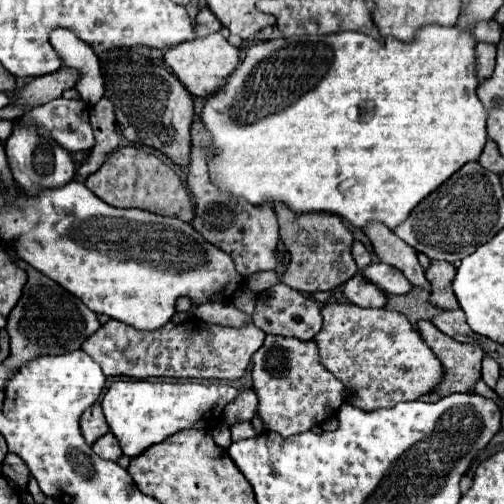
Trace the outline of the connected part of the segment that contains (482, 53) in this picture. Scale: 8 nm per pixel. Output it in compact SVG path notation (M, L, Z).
M477 42L475 48L477 54L477 80L483 82L493 74L495 68L495 46L493 44L485 44L485 42Z

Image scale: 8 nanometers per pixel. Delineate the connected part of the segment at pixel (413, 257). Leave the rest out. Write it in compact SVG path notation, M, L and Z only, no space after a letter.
M373 222L363 230L369 236L373 250L381 262L387 262L389 266L401 270L405 274L405 278L411 282L411 286L415 286L415 288L429 286L429 282L425 280L423 268L417 262L417 252L409 244L405 244L401 238L397 238L393 234L393 230L389 230L387 226L383 226L379 222Z

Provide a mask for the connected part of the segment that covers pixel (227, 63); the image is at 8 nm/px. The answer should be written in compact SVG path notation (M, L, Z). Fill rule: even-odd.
M219 32L203 36L203 38L195 38L189 40L185 44L177 44L173 48L169 48L163 56L165 64L173 70L173 74L177 76L177 80L193 94L193 96L201 96L207 98L211 96L217 86L221 84L223 78L227 78L239 64L239 50L227 42L227 38L223 38Z

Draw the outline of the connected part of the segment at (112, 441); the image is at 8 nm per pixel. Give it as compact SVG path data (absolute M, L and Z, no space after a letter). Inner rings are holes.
M111 432L103 434L103 436L93 444L93 450L95 450L103 460L113 460L113 462L117 462L117 460L123 456L121 446L119 446L117 438L115 438Z

